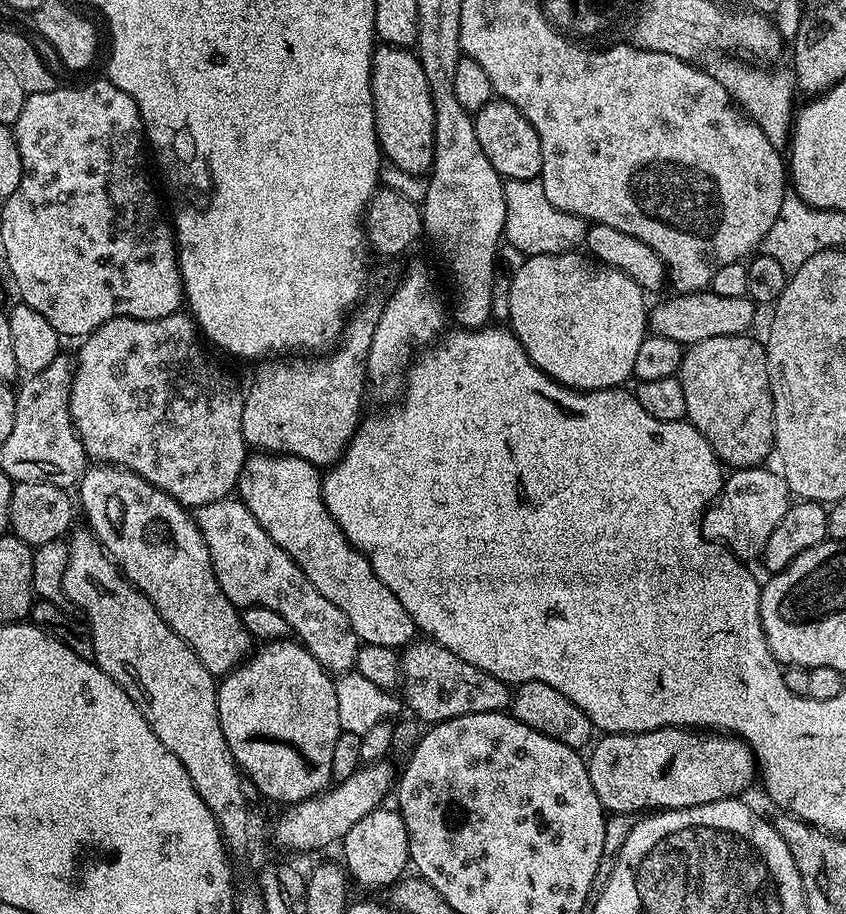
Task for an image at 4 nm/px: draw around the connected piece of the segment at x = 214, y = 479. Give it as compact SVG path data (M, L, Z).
M177 314L158 318L157 320L135 320L134 318L116 318L107 320L98 330L83 337L80 353L74 356L74 371L72 373L72 389L68 409L72 415L72 424L80 436L82 446L86 450L89 461L97 465L114 464L117 468L128 468L138 474L146 482L156 488L161 488L170 494L178 503L189 510L206 506L210 502L227 500L237 491L240 475L244 469L244 461L250 455L250 449L244 442L242 434L242 406L244 392L236 385L236 380L228 372L223 372L214 361L208 357L209 349L202 339L202 333L196 326L196 321L188 314Z

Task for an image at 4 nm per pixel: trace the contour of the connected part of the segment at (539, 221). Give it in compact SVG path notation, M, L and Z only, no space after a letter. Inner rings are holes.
M510 180L504 185L506 216L503 239L512 243L521 253L521 257L541 256L542 254L558 254L559 252L570 252L579 249L585 243L588 235L589 225L586 221L574 214L566 214L554 206L546 198L544 190L534 190L526 192L524 190L524 180Z

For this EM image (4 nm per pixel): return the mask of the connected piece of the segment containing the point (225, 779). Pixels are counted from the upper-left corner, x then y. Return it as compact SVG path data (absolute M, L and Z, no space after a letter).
M86 528L69 537L68 562L63 578L64 598L70 605L77 604L84 613L88 629L94 638L94 654L92 660L110 679L118 682L126 694L142 710L142 718L158 734L158 742L186 766L186 774L190 774L190 782L194 782L194 790L198 790L198 798L206 802L210 814L214 814L214 822L218 822L220 836L224 839L224 847L233 857L244 856L248 852L248 835L252 832L252 820L248 817L248 800L244 797L242 773L236 767L230 746L222 734L222 722L218 714L216 690L217 677L202 666L200 659L190 650L190 646L158 614L150 598L146 598L136 587L124 577L123 572L113 563L109 554L104 551L100 541Z

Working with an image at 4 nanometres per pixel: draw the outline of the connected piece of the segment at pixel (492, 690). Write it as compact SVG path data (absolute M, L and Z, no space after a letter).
M427 638L417 639L403 649L400 674L403 703L415 719L429 725L462 714L499 712L510 704L510 688L503 680L486 674L486 670L478 670L478 666L470 666L470 662L462 662L458 654L450 654L450 650Z

